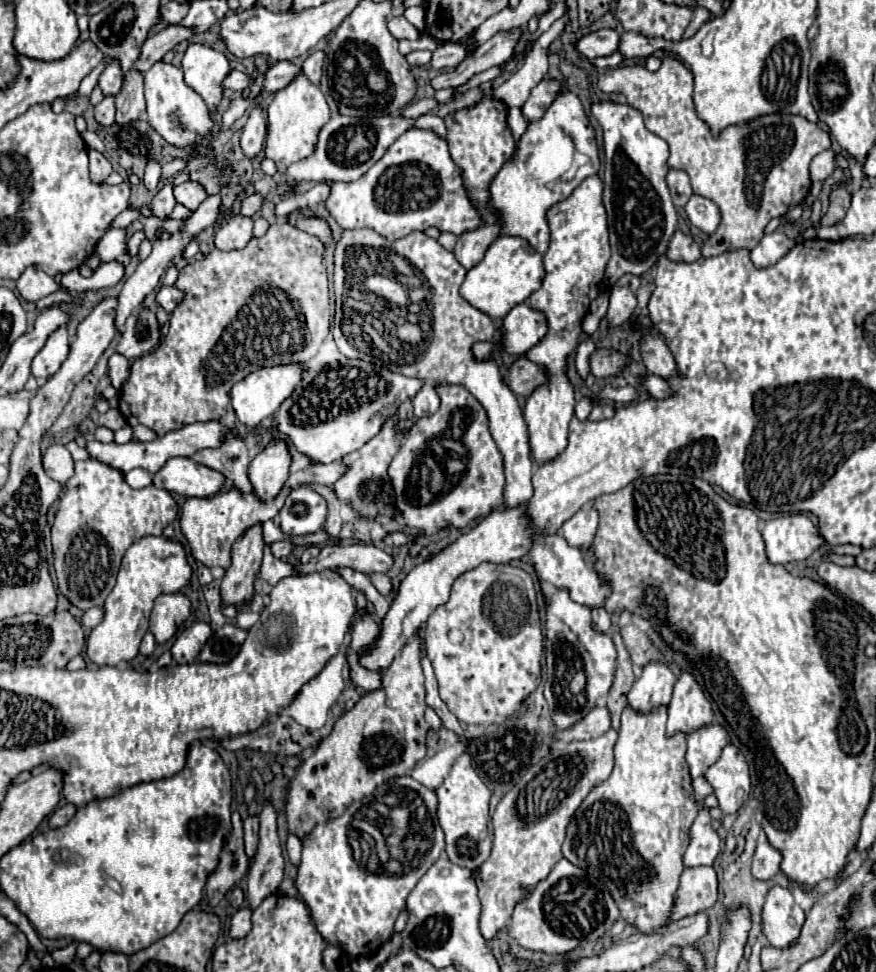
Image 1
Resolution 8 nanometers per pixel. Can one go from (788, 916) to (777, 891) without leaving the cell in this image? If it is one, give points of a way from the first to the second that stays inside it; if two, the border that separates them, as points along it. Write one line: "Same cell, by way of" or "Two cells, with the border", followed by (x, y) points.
Same cell, by way of (785, 904)

